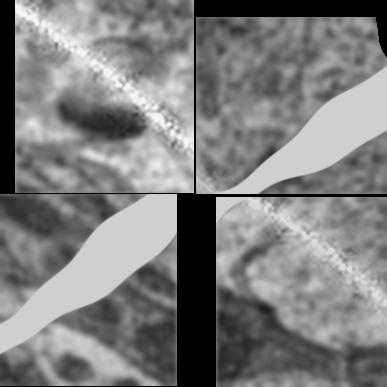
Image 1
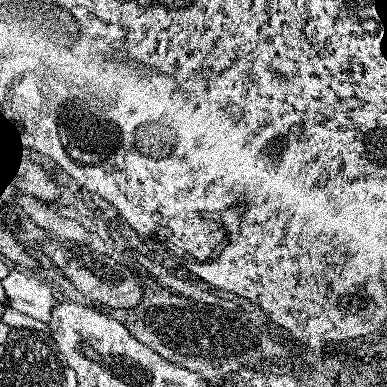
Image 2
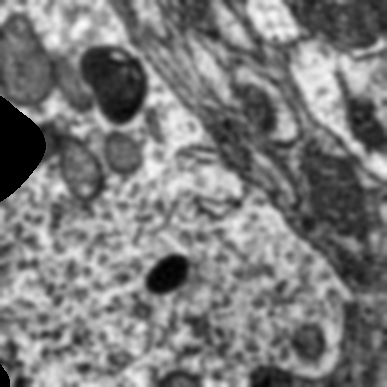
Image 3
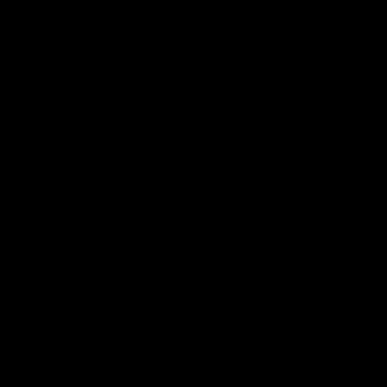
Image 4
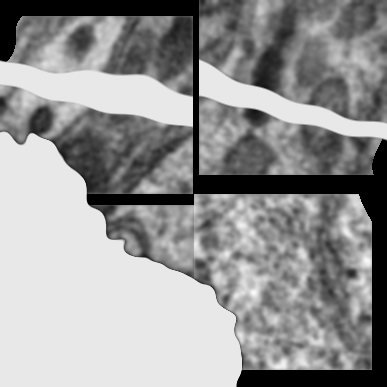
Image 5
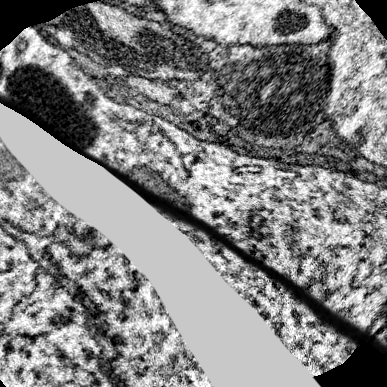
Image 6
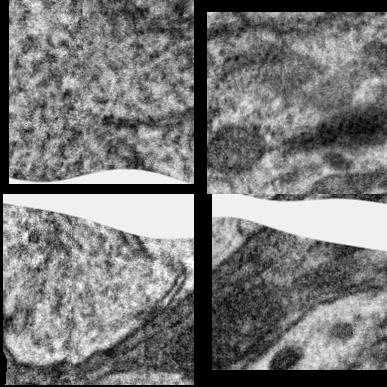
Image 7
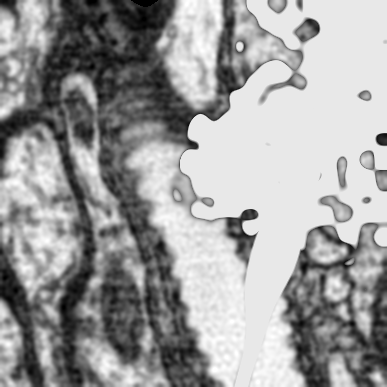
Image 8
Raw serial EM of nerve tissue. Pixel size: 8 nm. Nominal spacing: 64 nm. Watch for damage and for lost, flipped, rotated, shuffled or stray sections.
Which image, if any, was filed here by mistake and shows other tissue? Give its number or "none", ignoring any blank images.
8

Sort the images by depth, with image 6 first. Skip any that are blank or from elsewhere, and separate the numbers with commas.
6, 7, 5, 1, 2, 3

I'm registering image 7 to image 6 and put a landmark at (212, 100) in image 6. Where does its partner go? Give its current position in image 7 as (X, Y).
(278, 276)

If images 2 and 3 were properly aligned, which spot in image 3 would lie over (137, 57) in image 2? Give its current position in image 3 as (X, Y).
(53, 151)

